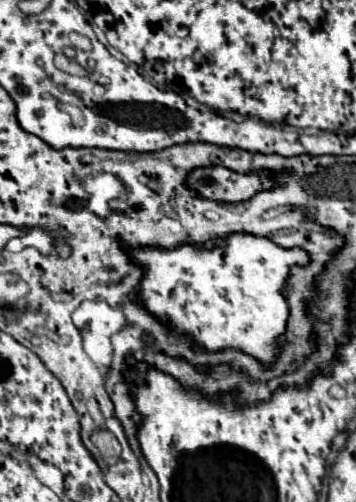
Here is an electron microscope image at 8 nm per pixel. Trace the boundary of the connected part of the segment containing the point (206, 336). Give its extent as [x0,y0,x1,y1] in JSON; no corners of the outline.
[130,233,308,363]

